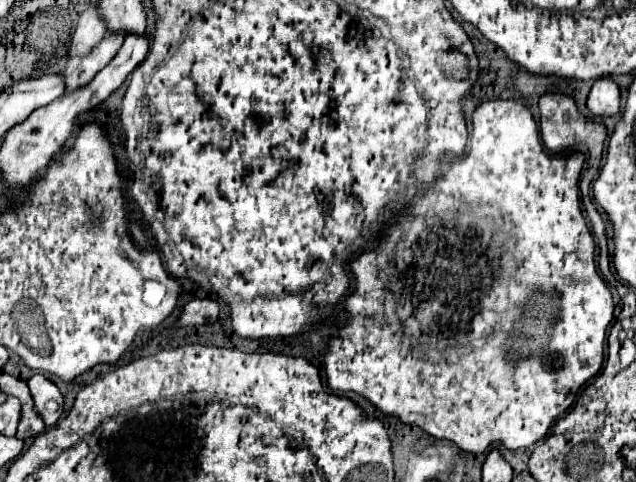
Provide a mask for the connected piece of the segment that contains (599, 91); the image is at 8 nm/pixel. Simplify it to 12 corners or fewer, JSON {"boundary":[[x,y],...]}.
{"boundary":[[596,79],[588,109],[612,117],[620,109],[620,89],[612,79]]}

